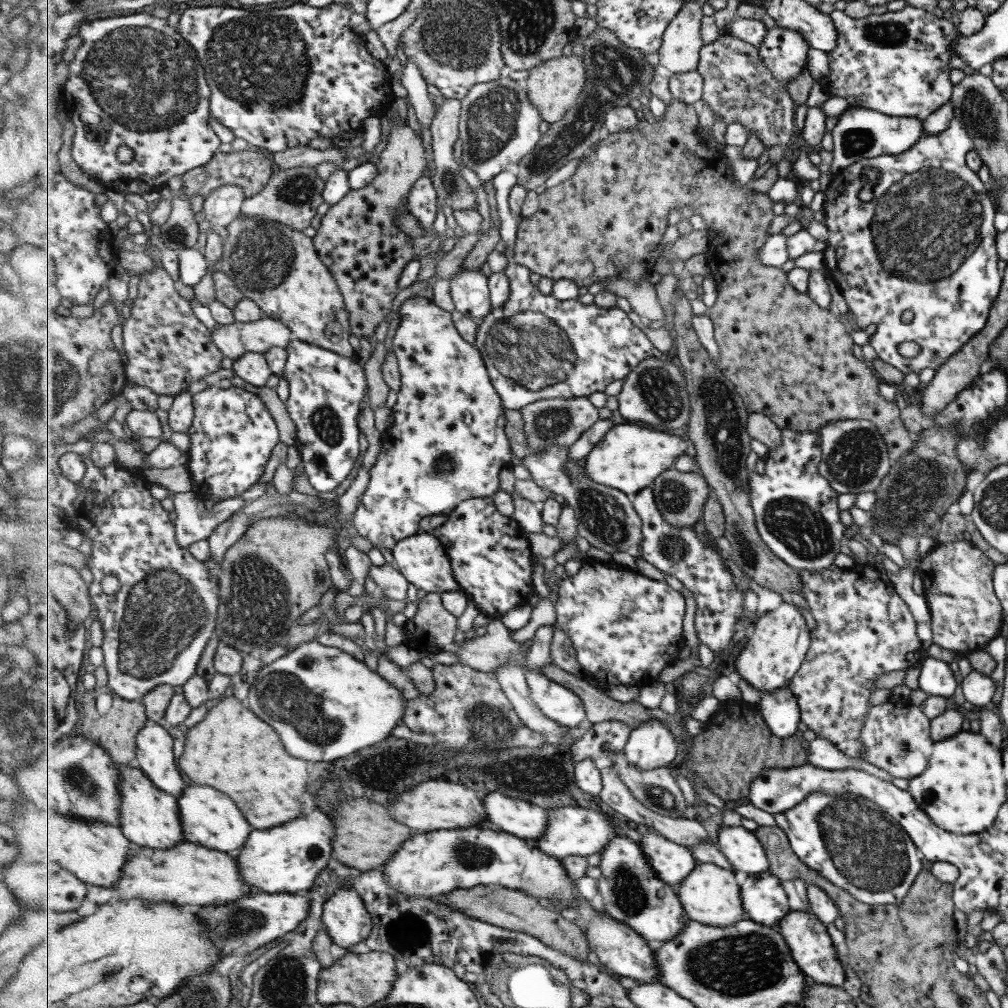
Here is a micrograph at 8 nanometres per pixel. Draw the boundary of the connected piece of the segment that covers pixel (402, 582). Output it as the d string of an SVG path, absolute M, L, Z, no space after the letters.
M384 563L381 566L371 565L368 570L368 576L378 585L378 592L384 593L390 599L399 601L407 600L407 588L409 581L404 574L393 564Z

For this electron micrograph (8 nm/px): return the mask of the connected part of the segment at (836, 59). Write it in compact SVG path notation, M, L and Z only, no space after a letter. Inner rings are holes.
M905 5L898 12L869 15L866 18L848 18L841 10L831 10L833 25L839 34L836 47L827 52L827 92L831 97L845 98L850 107L874 110L887 116L913 117L922 121L938 106L950 100L952 84L948 75L948 61L955 55L952 44L961 38L947 15L926 13L919 8Z

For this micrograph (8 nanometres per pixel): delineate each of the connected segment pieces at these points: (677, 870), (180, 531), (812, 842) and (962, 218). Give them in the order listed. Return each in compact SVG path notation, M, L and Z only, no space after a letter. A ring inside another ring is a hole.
M645 833L640 842L658 876L674 888L680 886L699 863L689 847L663 835Z
M196 490L174 496L176 538L181 548L187 549L194 542L208 540L215 529L246 505L240 496L220 500L210 511L203 502L204 497Z
M811 791L802 803L773 816L810 869L862 903L899 904L922 869L921 855L907 833L869 799Z
M953 117L949 121L948 128L943 130L941 134L921 136L917 143L901 154L860 159L845 168L837 169L831 173L828 186L822 192L824 194L822 211L825 213L827 239L820 247L820 250L822 252L822 265L826 277L831 279L838 288L848 306L849 312L855 318L855 324L859 328L864 329L869 324L875 324L875 332L869 335L867 344L876 352L876 358L894 366L904 375L908 372L918 373L922 368L932 368L935 370L953 353L956 353L957 349L961 348L973 335L977 335L986 323L992 300L997 296L1001 286L1002 273L997 270L996 265L998 256L996 255L995 246L996 231L993 227L993 215L996 213L997 208L994 206L994 203L991 203L988 191L983 187L981 180L977 177L977 173L973 172L964 161L964 156L966 152L972 149L973 143L971 143L971 138L969 138L961 123L959 117ZM863 167L874 168L880 174L879 182L871 189L872 197L867 202L862 202L857 197L857 191L862 187L860 172ZM904 310L912 312L911 322L907 325L903 324L900 319L900 314ZM901 342L915 342L915 344L919 345L919 352L915 357L902 357L897 353L897 344L901 344Z

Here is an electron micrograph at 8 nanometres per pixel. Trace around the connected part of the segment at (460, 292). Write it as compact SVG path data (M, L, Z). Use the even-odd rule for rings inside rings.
M460 270L450 281L450 293L455 308L480 321L494 309L488 277L480 270Z

